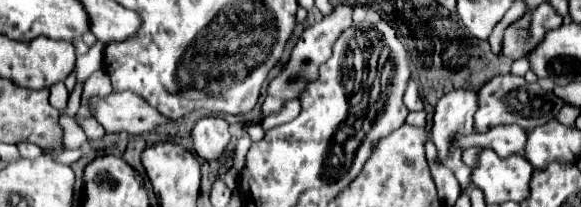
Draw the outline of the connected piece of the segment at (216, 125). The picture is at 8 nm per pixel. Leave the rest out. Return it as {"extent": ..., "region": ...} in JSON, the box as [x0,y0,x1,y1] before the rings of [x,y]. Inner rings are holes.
{"extent":[191,117,229,161],"region":[[[203,117],[195,123],[191,129],[193,149],[199,157],[213,161],[219,159],[225,153],[225,147],[229,145],[229,125],[221,117]]]}

